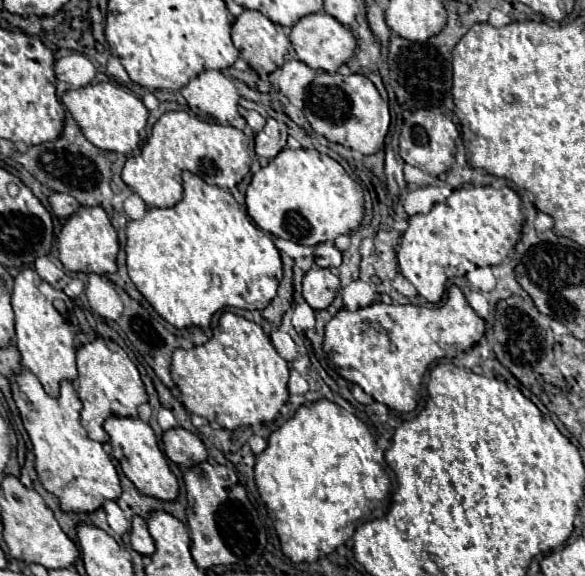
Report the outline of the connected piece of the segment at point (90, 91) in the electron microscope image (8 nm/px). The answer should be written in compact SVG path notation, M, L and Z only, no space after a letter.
M111 81L87 85L81 89L67 91L63 95L63 105L71 111L77 125L81 127L83 135L99 149L117 151L117 153L131 153L139 149L139 145L147 139L147 107L133 91L115 85Z

